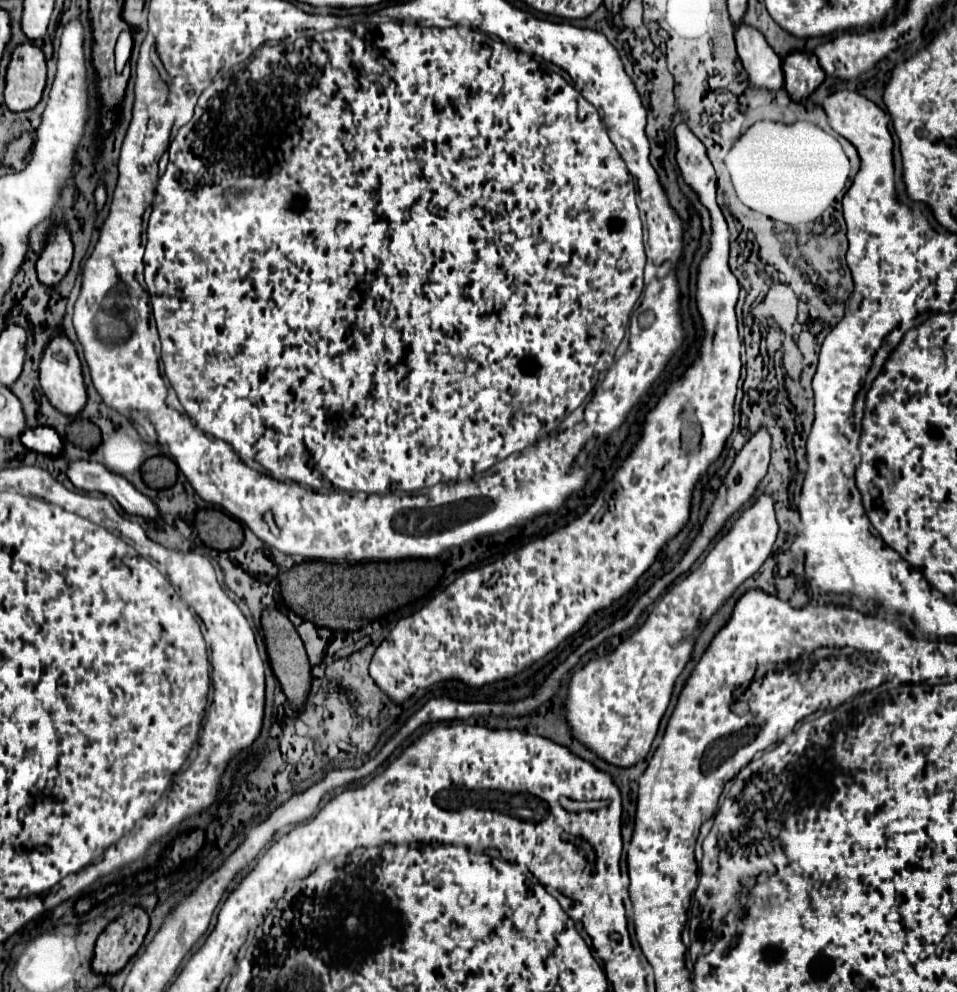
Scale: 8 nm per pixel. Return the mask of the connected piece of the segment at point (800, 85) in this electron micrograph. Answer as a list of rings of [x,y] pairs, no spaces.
[[[792,52],[782,62],[784,88],[794,100],[810,96],[824,80],[824,72],[818,64],[818,58],[812,52]]]

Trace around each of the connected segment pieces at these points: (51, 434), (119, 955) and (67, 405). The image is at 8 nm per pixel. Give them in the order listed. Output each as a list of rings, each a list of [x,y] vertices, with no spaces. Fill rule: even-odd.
[[[28,428],[26,432],[22,432],[20,442],[28,450],[34,450],[40,454],[56,456],[62,452],[62,440],[56,434],[56,430],[52,430],[52,428]]]
[[[134,906],[124,916],[110,922],[96,940],[94,970],[98,974],[114,974],[138,952],[148,932],[148,912],[142,906]]]
[[[54,332],[50,342],[46,344],[46,350],[44,350],[42,362],[40,362],[40,386],[46,392],[52,406],[58,408],[62,414],[78,414],[86,406],[86,388],[84,388],[84,382],[82,382],[80,360],[76,356],[76,350],[74,350],[72,342],[66,338],[64,332]],[[56,352],[62,352],[66,356],[66,362],[54,360]]]

